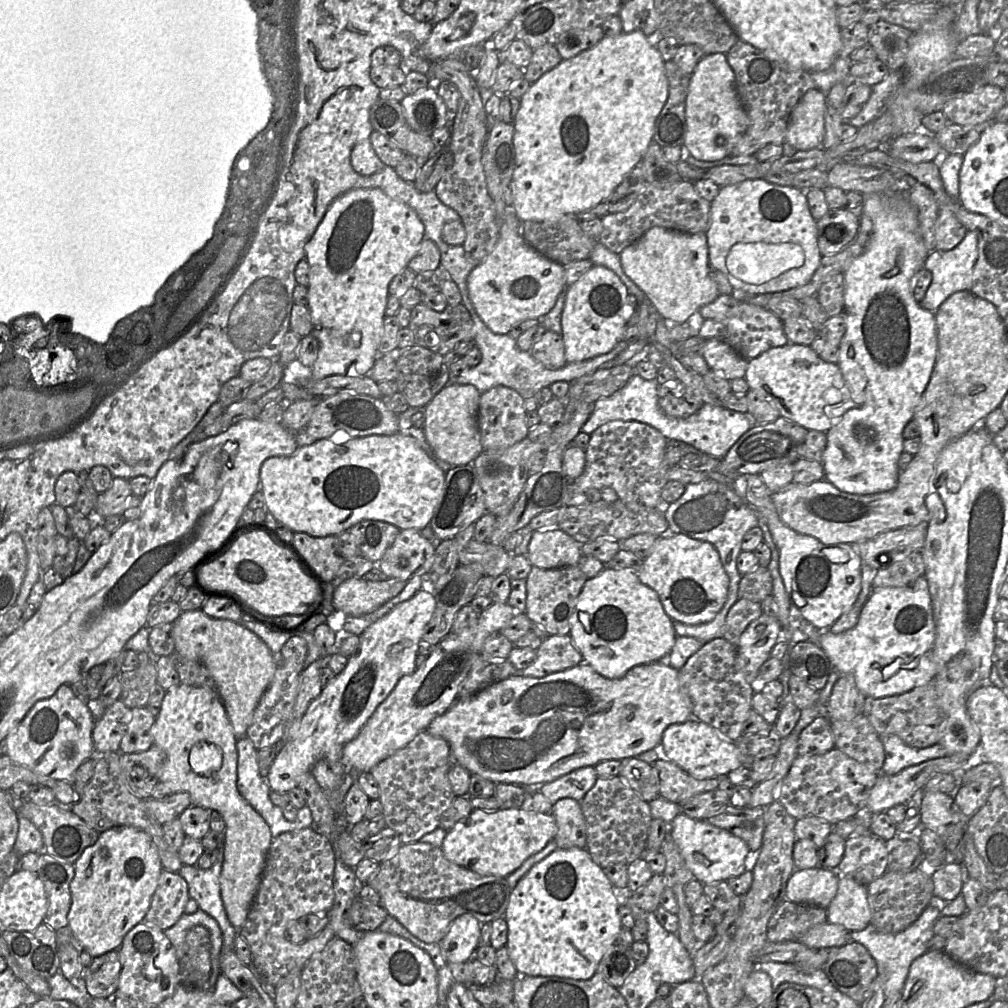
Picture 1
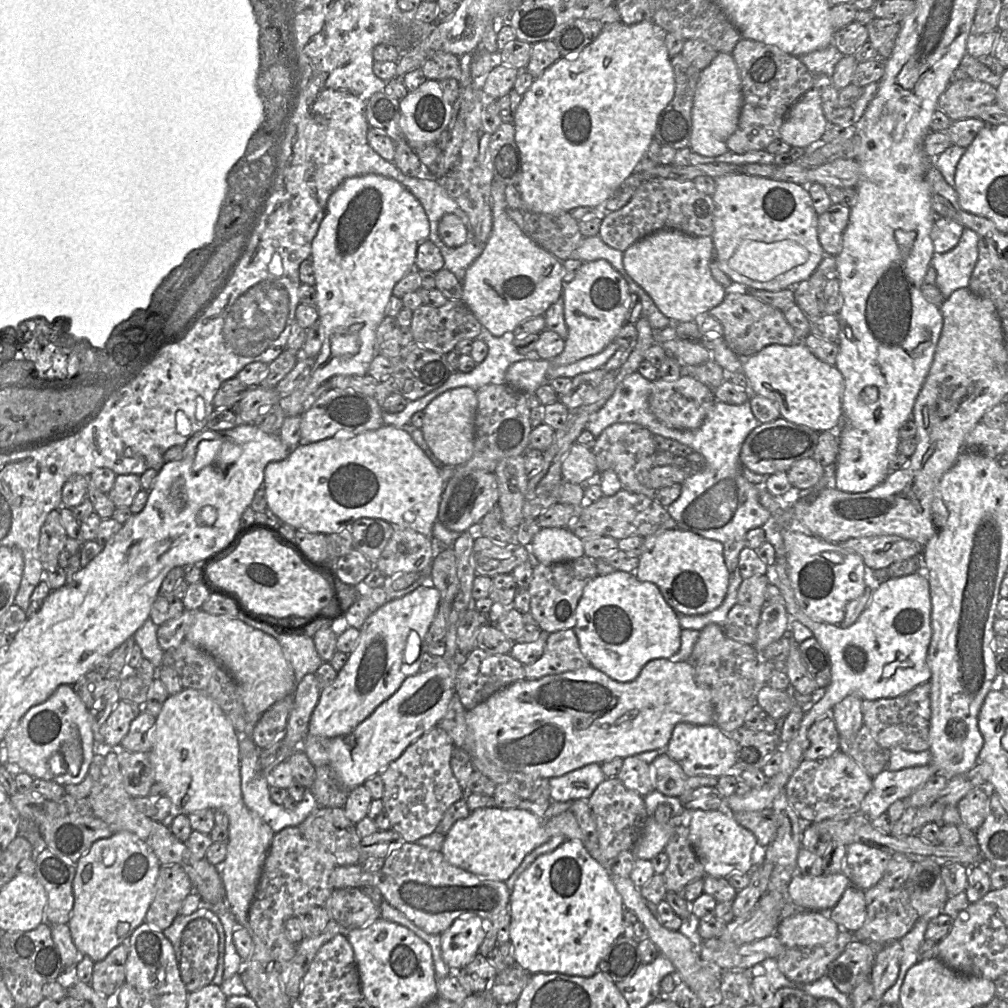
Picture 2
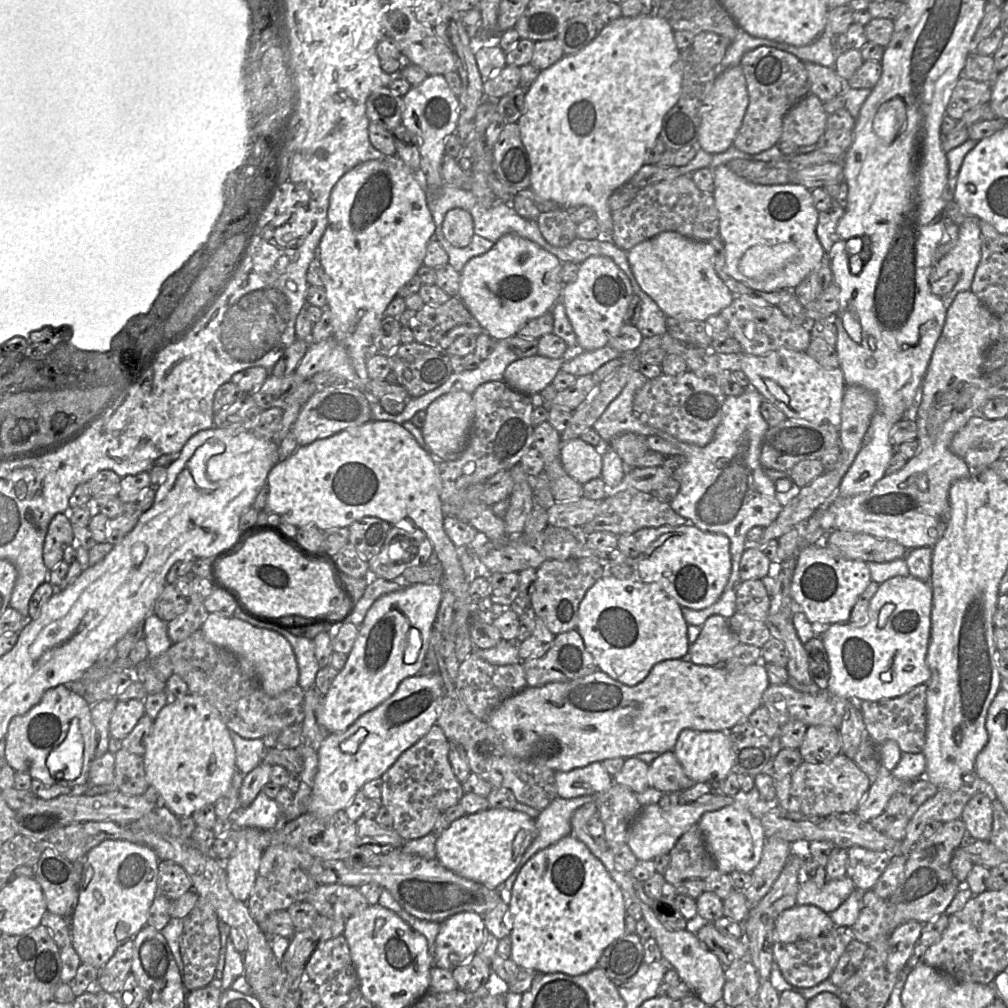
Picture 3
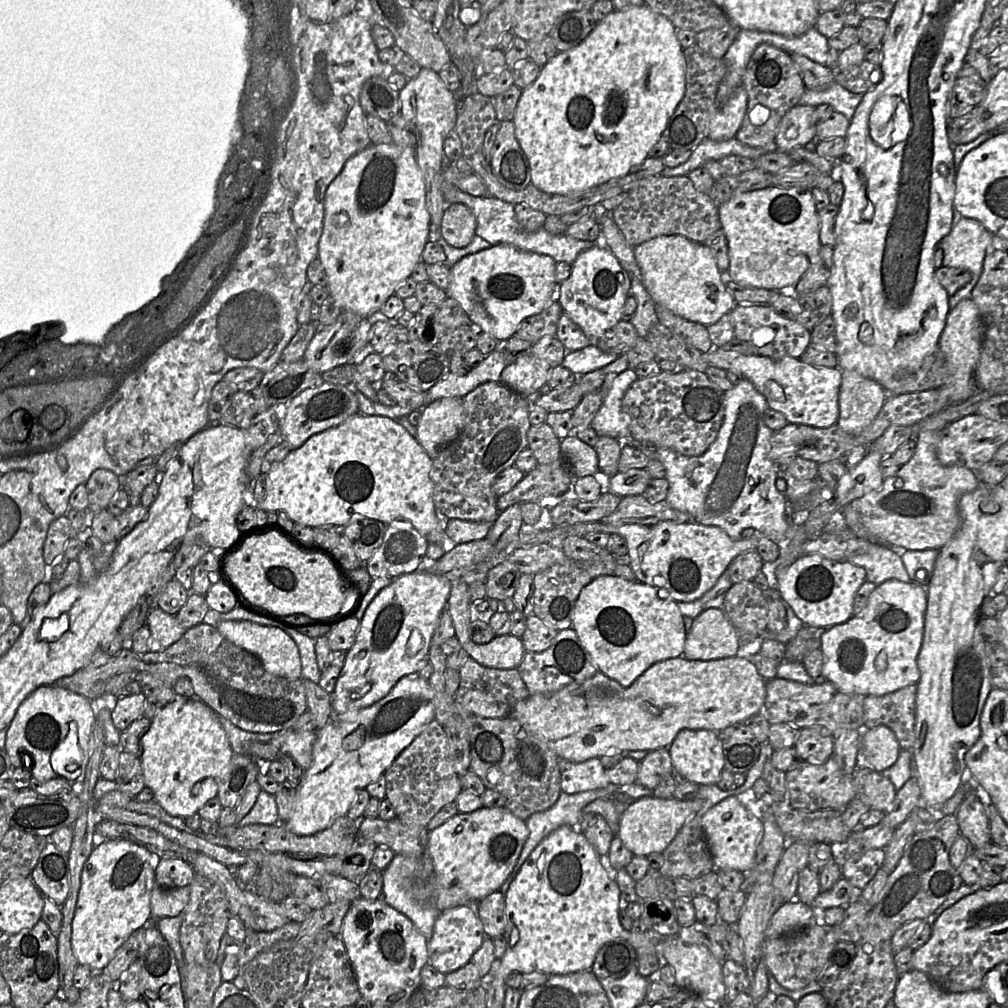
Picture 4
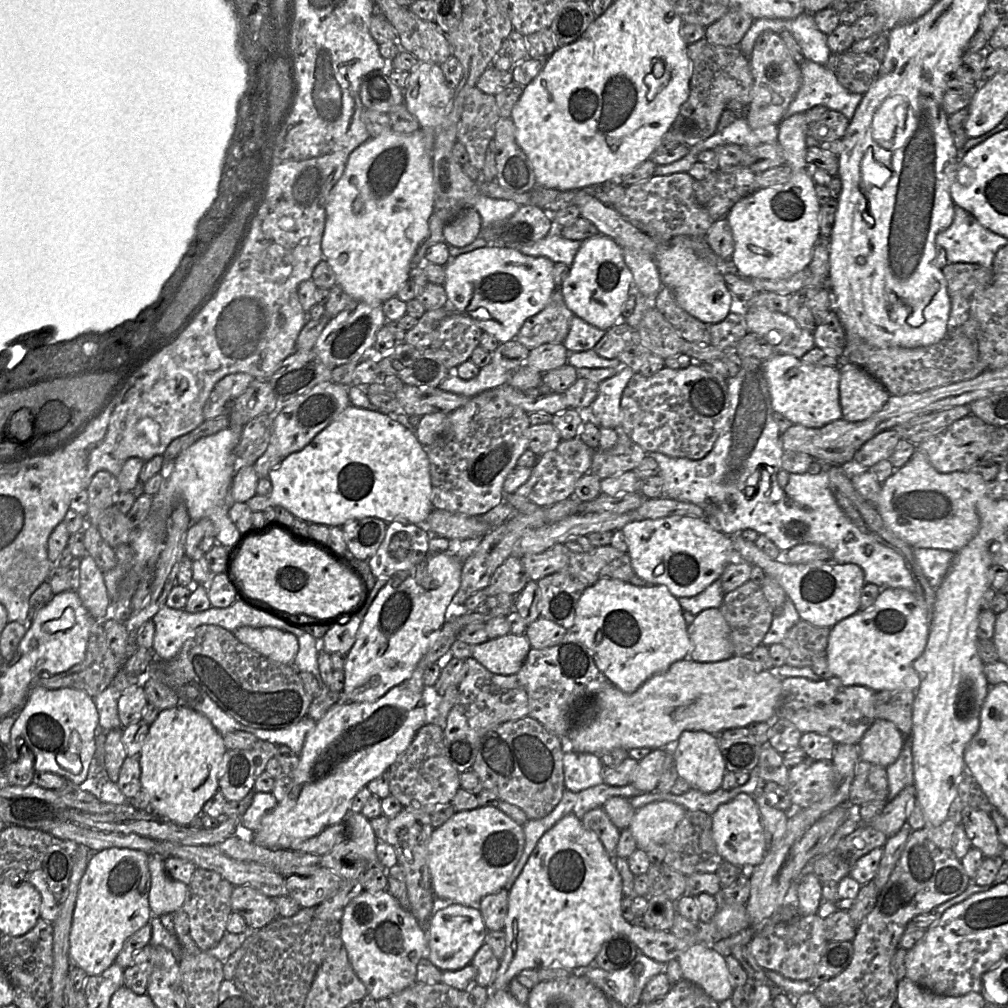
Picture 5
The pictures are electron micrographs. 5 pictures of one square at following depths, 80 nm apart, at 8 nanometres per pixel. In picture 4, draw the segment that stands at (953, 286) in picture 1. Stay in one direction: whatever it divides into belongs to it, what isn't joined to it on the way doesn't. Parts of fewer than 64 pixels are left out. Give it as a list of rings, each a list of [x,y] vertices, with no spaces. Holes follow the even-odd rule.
[[[956,212],[956,216],[958,218],[951,231],[938,243],[944,251],[942,265],[946,267],[962,267],[969,270],[971,273],[971,280],[964,287],[959,289],[953,296],[950,296],[950,310],[955,308],[956,305],[963,299],[971,297],[972,290],[977,284],[983,271],[986,249],[991,243],[993,236],[979,221],[960,216],[958,212]]]

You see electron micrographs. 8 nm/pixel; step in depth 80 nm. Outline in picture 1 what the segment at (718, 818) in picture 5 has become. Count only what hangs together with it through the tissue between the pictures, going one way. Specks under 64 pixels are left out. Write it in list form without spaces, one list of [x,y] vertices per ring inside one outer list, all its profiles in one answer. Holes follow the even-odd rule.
[[[684,813],[677,815],[669,825],[672,839],[687,868],[702,884],[727,881],[746,871],[745,858],[750,850],[741,838],[725,829],[709,824],[705,820],[691,818]]]

